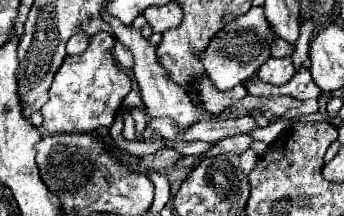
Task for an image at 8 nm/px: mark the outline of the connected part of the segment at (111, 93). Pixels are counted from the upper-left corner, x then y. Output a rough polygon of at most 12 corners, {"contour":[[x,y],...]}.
{"contour":[[115,40],[67,56],[41,108],[43,132],[109,128],[131,90]]}

